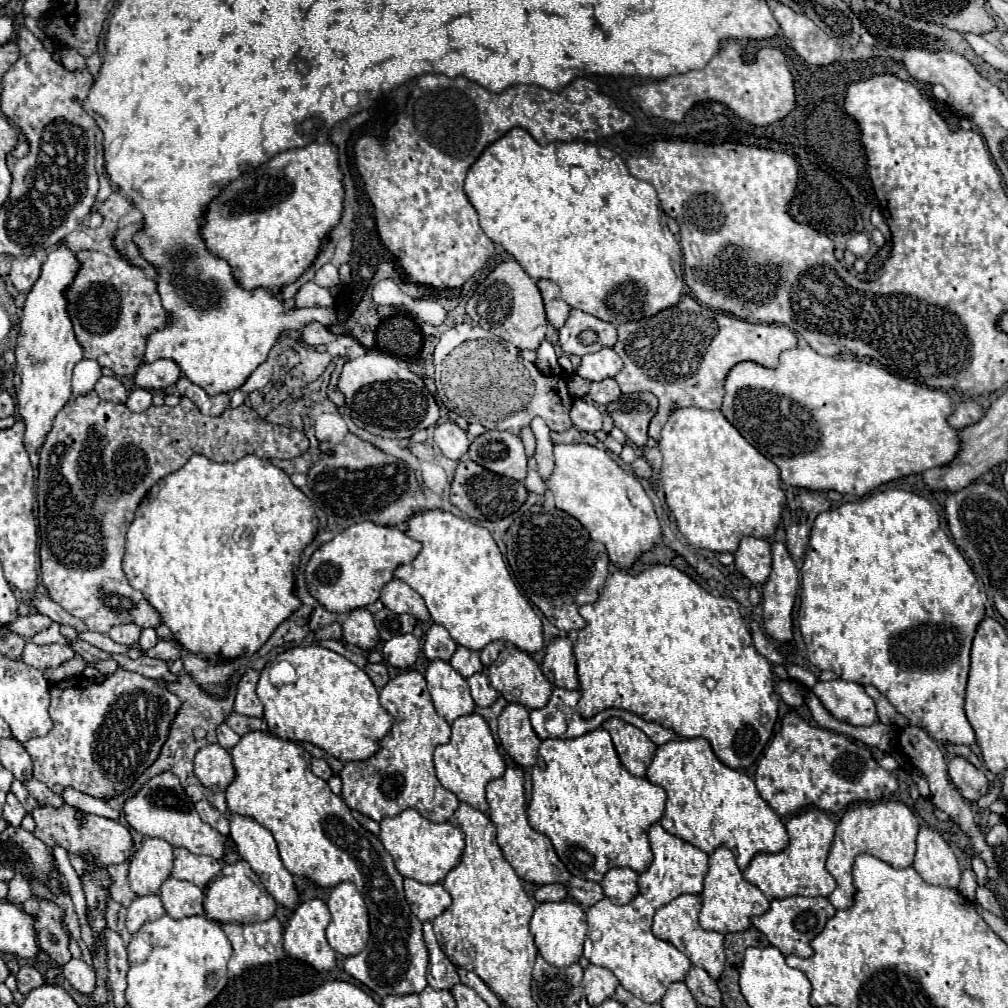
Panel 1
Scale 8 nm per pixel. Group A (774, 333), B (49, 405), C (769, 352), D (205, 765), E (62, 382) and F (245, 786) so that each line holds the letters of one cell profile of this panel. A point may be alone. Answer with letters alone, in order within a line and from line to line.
A C
B E
D
F

